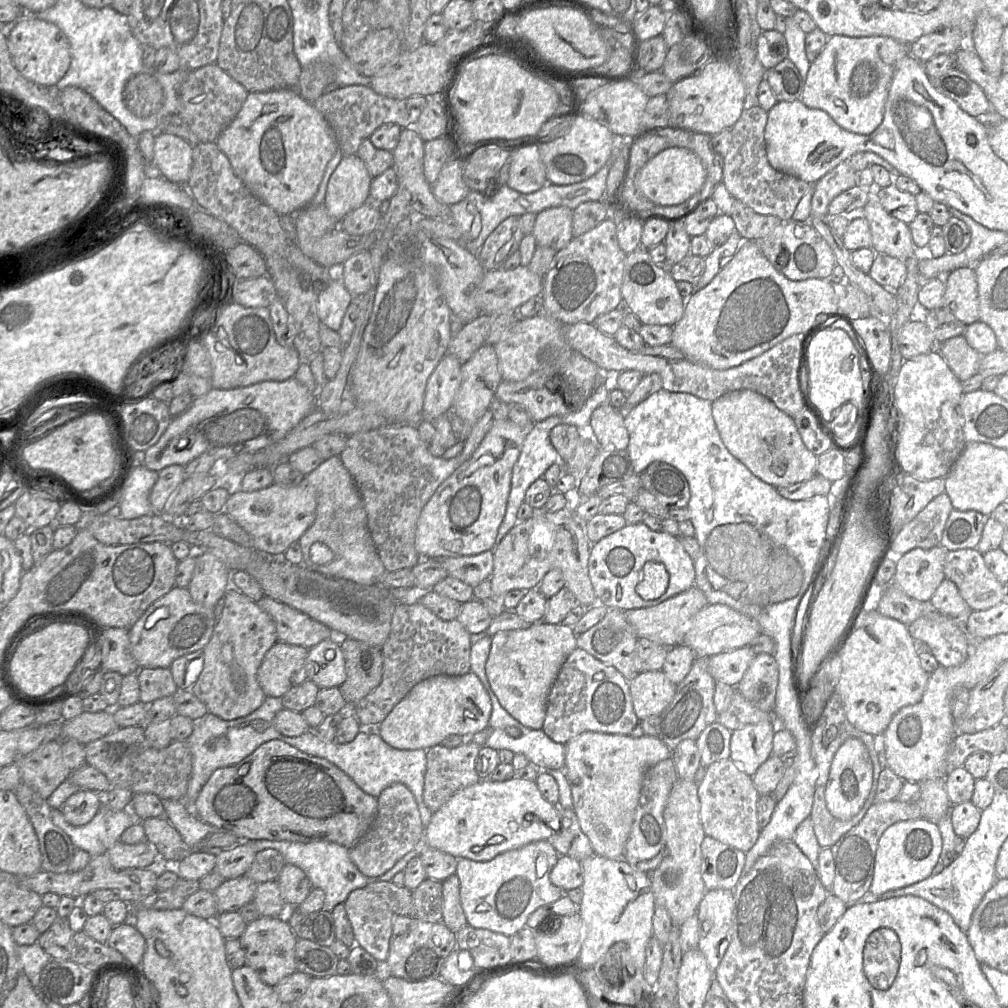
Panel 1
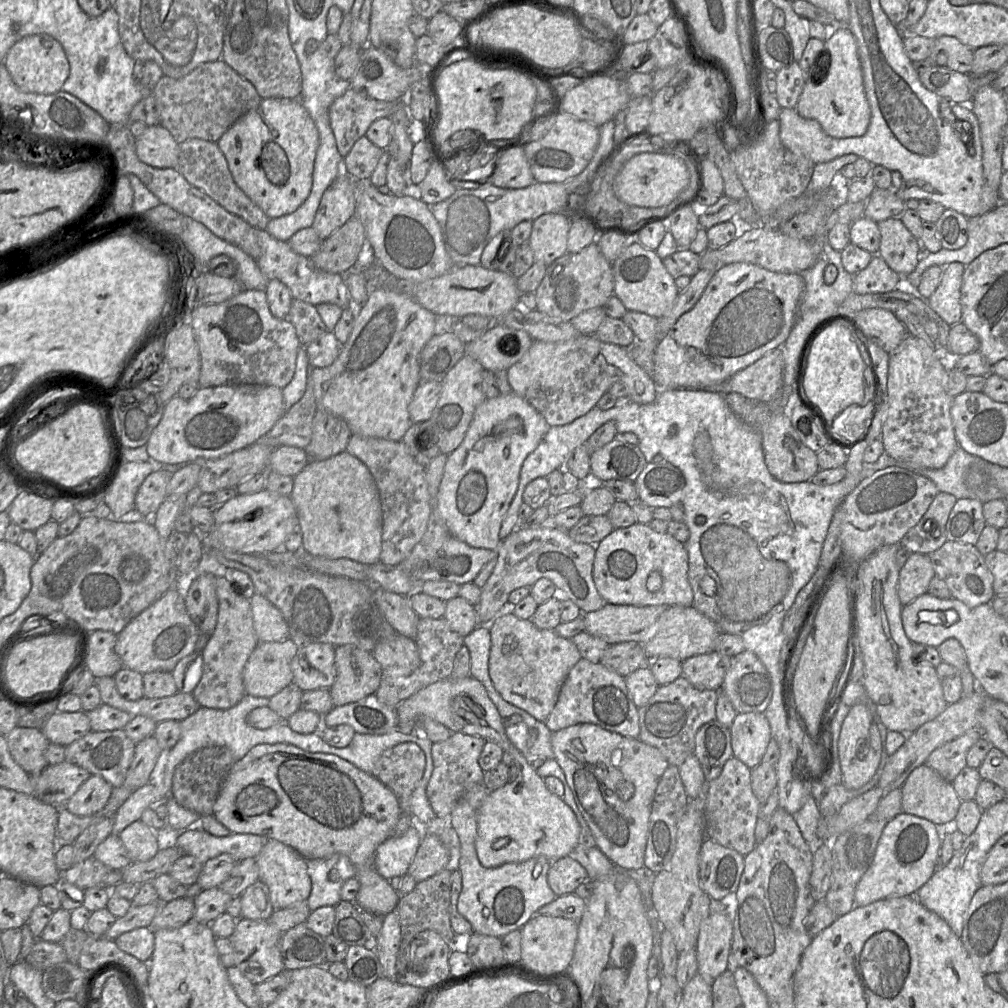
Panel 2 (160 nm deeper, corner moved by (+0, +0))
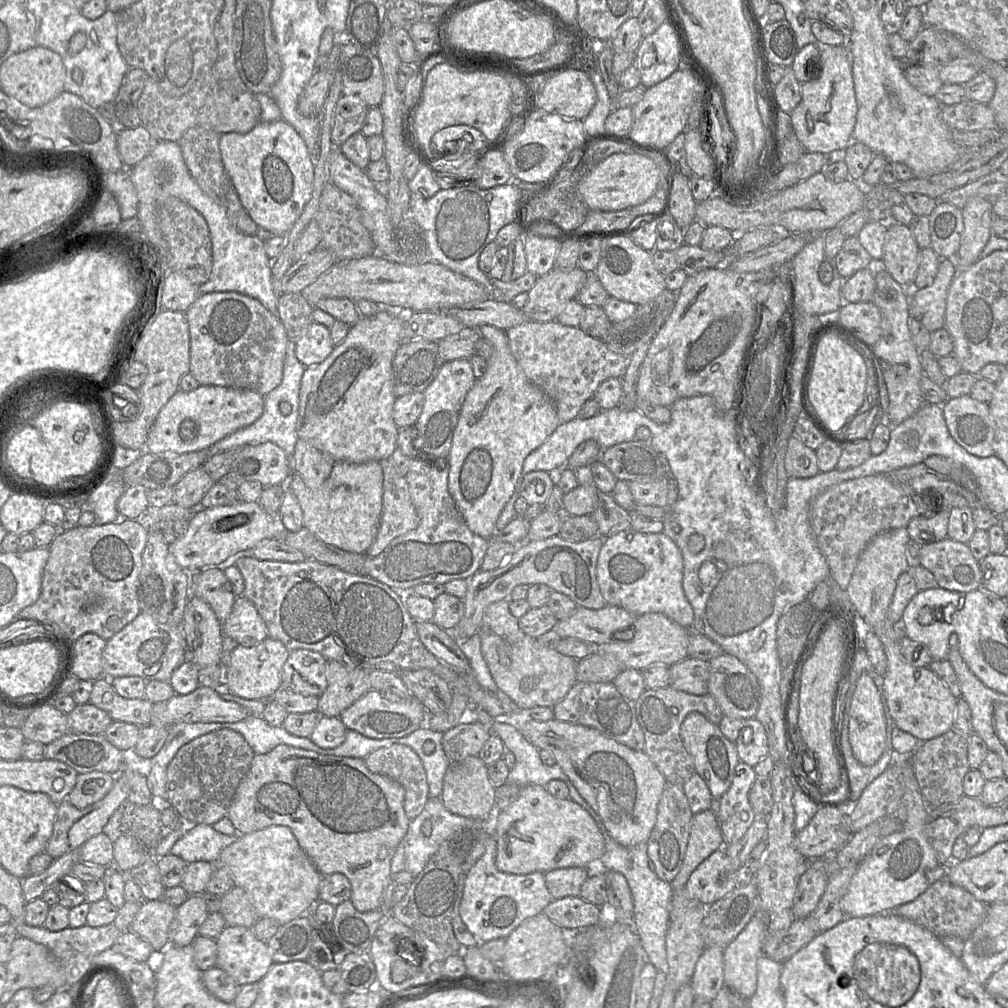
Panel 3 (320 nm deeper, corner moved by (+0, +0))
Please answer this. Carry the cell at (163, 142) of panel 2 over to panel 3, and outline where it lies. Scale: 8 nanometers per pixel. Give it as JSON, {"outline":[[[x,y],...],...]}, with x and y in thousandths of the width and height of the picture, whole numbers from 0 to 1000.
{"outline":[[[141,124],[122,128],[116,132],[116,148],[119,156],[126,167],[130,167],[147,154],[154,146],[155,142],[163,139],[154,139],[154,137]]]}

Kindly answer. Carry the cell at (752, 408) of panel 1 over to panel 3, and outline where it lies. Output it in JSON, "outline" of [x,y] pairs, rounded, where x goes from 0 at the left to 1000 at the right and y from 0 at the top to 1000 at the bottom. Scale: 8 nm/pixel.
{"outline":[[[788,429],[782,436],[778,463],[782,474],[804,474],[813,468],[810,447],[797,440]]]}

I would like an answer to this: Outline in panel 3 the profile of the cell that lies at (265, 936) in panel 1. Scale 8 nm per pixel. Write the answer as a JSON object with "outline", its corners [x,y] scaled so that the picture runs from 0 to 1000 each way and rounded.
{"outline":[[[224,919],[213,933],[215,937],[213,958],[227,966],[236,977],[255,975],[272,955],[264,935],[256,932],[249,921]]]}

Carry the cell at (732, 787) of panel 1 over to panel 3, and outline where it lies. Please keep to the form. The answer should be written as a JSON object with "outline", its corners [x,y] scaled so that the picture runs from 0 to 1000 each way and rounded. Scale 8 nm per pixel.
{"outline":[[[733,755],[723,783],[713,793],[711,813],[718,838],[731,835],[745,819],[749,807],[742,793],[743,784],[750,773],[748,762]]]}

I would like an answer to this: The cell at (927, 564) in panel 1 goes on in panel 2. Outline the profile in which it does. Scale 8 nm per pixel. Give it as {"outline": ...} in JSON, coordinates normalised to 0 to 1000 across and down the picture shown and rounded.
{"outline":[[[904,549],[892,567],[891,591],[896,601],[921,588],[928,565],[922,551]]]}

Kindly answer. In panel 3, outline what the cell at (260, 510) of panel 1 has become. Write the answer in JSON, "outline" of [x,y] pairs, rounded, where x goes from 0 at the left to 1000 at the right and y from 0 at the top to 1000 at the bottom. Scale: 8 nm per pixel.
{"outline":[[[256,498],[190,506],[185,529],[167,540],[169,550],[185,566],[218,560],[229,552],[251,544],[261,535],[276,534],[279,523],[276,509],[274,512],[263,509]]]}

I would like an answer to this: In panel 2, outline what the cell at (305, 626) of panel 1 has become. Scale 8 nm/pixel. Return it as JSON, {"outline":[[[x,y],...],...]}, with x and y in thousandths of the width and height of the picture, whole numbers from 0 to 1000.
{"outline":[[[257,589],[247,593],[251,623],[257,638],[279,637],[287,633],[287,624],[280,608],[267,595]]]}

